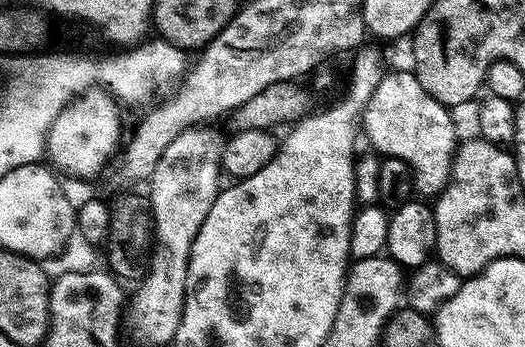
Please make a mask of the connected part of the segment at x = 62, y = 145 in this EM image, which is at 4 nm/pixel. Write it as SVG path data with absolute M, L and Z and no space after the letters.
M107 92L97 93L101 94L83 94L73 102L67 102L58 109L50 123L45 154L50 158L50 165L60 173L65 172L75 178L93 177L100 172L105 160L116 153L122 141L116 99Z

